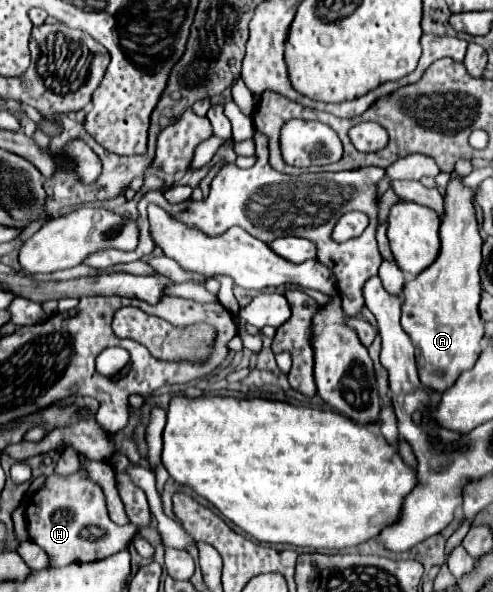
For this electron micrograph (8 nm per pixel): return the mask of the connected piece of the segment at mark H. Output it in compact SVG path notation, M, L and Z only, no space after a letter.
M82 470L70 478L58 474L46 478L44 486L30 496L26 508L26 530L28 540L38 544L48 554L50 568L108 558L120 550L126 550L136 532L132 524L118 526L108 518L102 490L98 484L90 482Z

